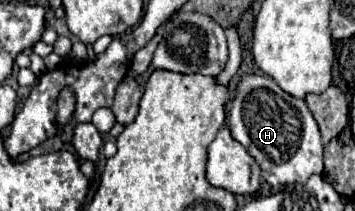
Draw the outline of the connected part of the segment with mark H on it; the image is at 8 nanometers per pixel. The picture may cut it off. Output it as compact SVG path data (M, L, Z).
M251 74L243 78L237 86L237 94L229 112L229 130L237 142L241 142L247 152L255 158L255 162L263 170L265 182L271 186L295 185L295 182L305 182L313 174L323 174L323 144L317 122L309 112L305 100L299 100L287 92L283 92L277 82L267 74Z

